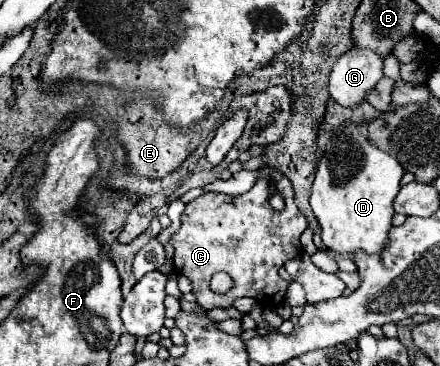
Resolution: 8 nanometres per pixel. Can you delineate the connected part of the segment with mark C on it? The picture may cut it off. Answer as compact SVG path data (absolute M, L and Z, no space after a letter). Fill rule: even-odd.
M261 167L257 183L243 195L233 197L225 193L203 193L201 197L189 201L181 215L181 229L171 237L169 243L175 247L175 271L191 279L191 293L205 311L215 307L233 307L233 301L241 297L255 297L261 303L269 301L269 307L275 309L285 301L285 291L289 285L279 277L277 269L301 253L299 237L305 229L307 219L293 201L291 181L275 167ZM273 187L285 197L283 213L275 213L269 205ZM219 271L229 273L235 281L235 289L231 289L227 295L215 295L209 289L211 277Z

